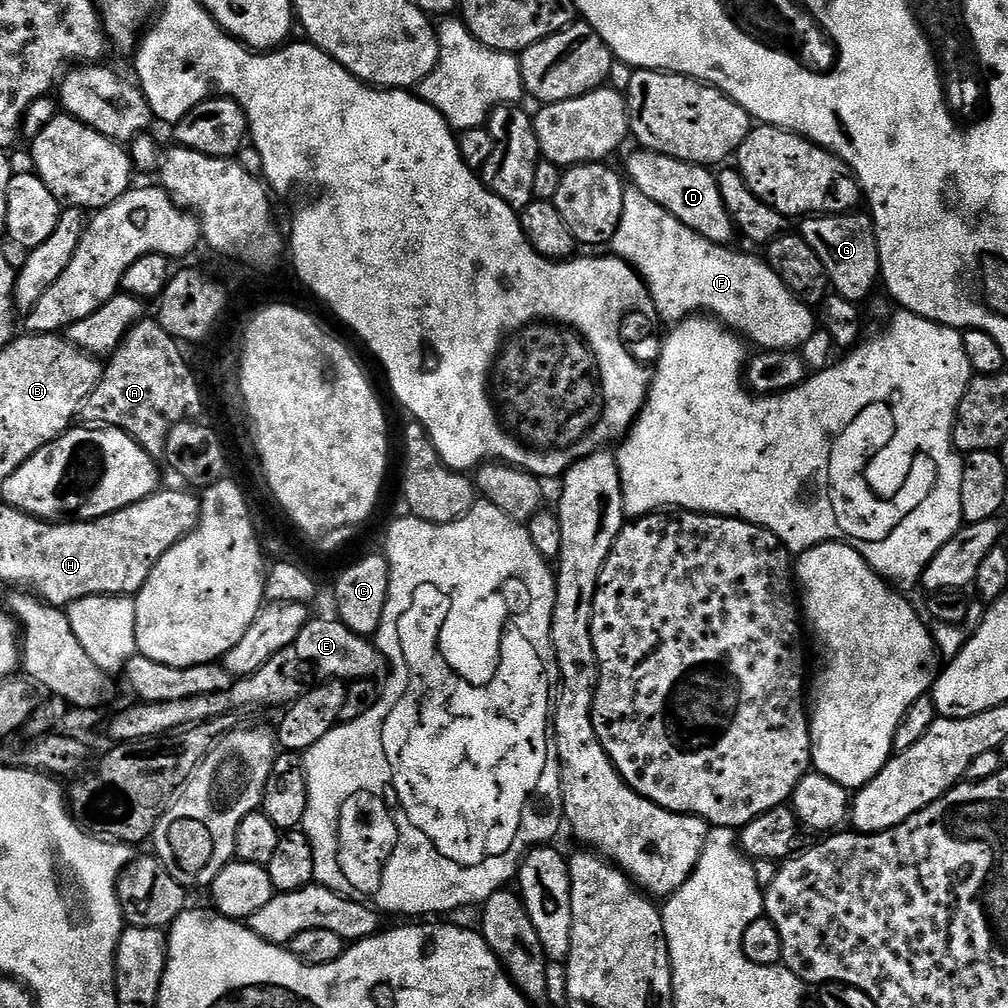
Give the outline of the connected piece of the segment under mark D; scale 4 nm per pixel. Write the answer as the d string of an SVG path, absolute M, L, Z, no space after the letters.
M636 150L628 160L628 176L631 187L642 190L642 194L646 194L650 202L658 202L662 210L674 214L678 222L690 226L690 230L702 234L702 238L715 244L733 243L732 219L722 202L716 177L705 165L687 164L685 160L676 160L672 156L659 156L656 152Z

